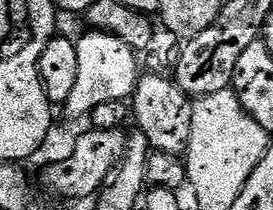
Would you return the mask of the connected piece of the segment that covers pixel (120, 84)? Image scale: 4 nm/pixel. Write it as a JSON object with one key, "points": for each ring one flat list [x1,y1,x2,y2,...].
{"points":[[90,29,88,33,76,39,79,77,75,79,75,89,72,90,71,96,67,96,63,107,63,113,69,118,84,119,98,104,108,104,110,100,126,101,132,99,137,91,138,55,117,36,94,29]]}

